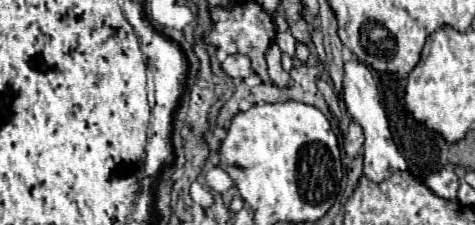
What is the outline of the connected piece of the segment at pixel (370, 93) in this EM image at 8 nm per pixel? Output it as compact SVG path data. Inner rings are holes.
M347 61L345 63L345 81L343 81L343 101L347 105L347 111L351 113L353 121L363 129L363 175L375 183L389 179L389 175L393 175L395 171L405 171L407 169L407 161L405 157L399 153L391 129L389 129L389 119L385 115L385 109L381 105L379 99L379 91L377 91L377 83L369 71L367 65L359 63L359 61Z

